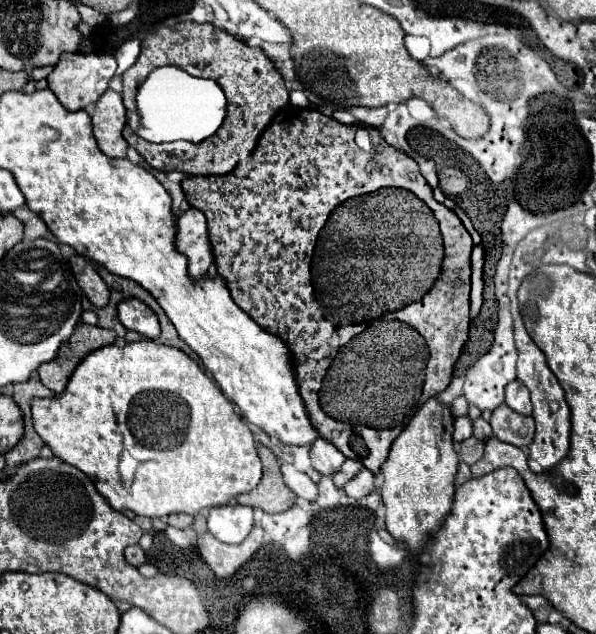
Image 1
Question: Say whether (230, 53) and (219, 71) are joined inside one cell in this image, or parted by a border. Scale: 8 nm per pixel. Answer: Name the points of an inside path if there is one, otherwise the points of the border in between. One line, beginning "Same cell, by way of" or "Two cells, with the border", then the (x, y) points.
Same cell, by way of (218, 60)

